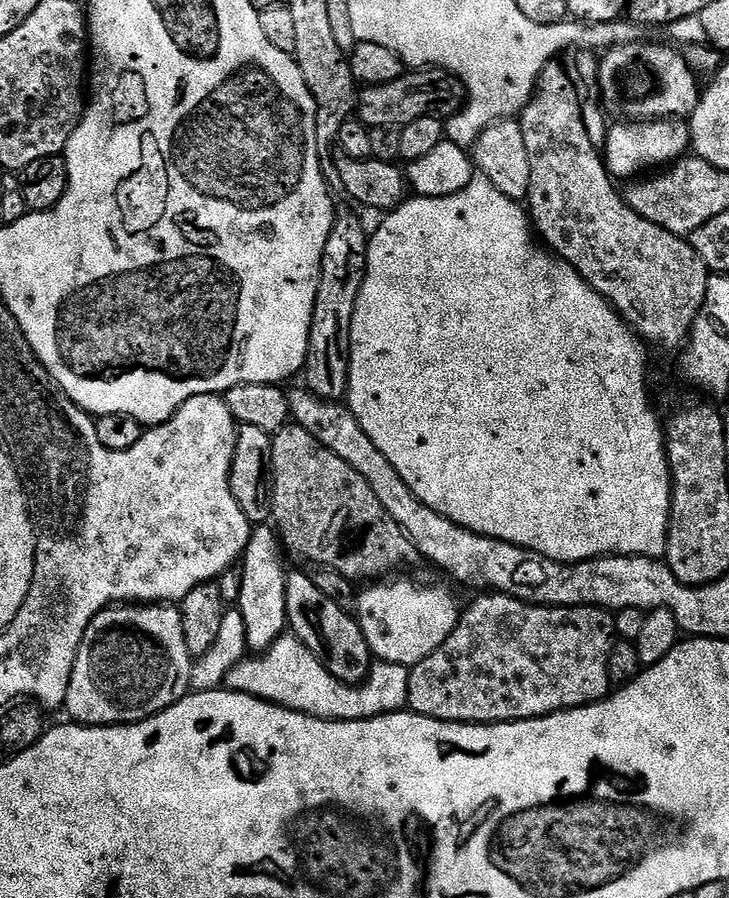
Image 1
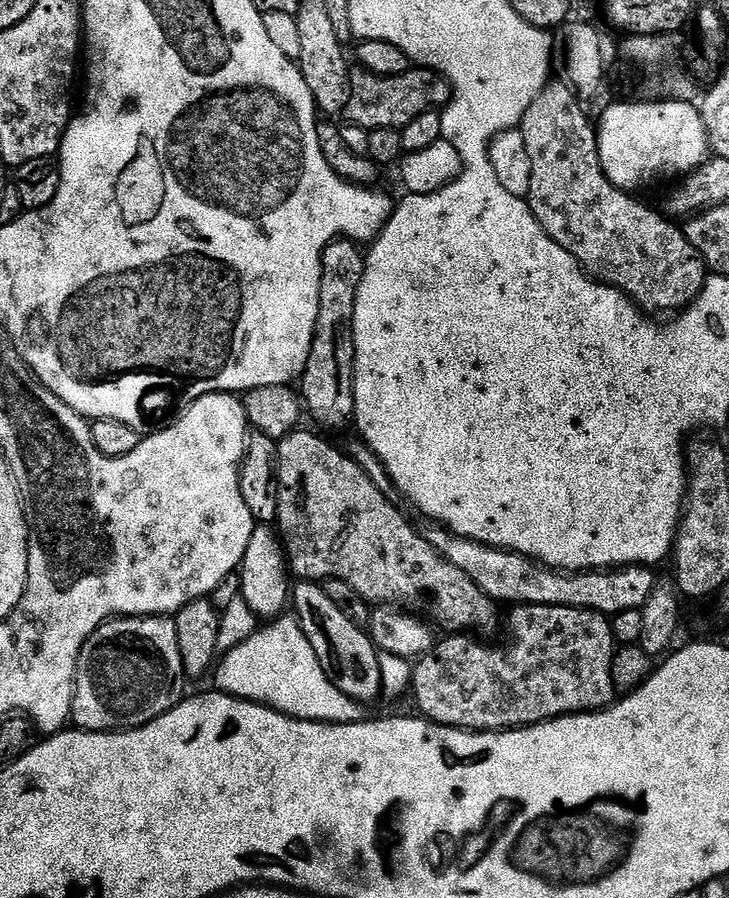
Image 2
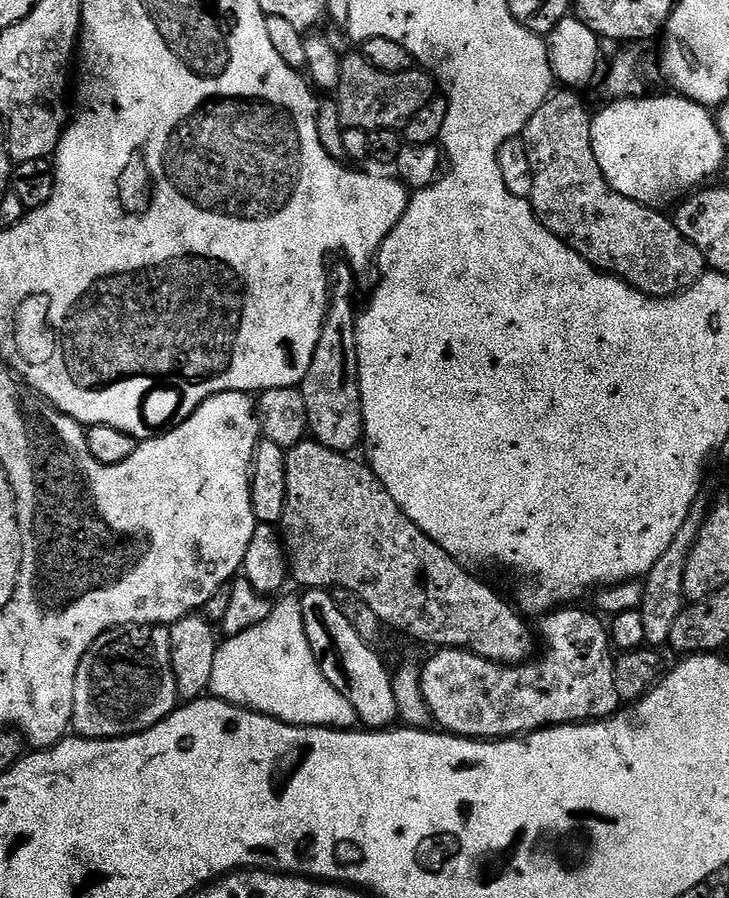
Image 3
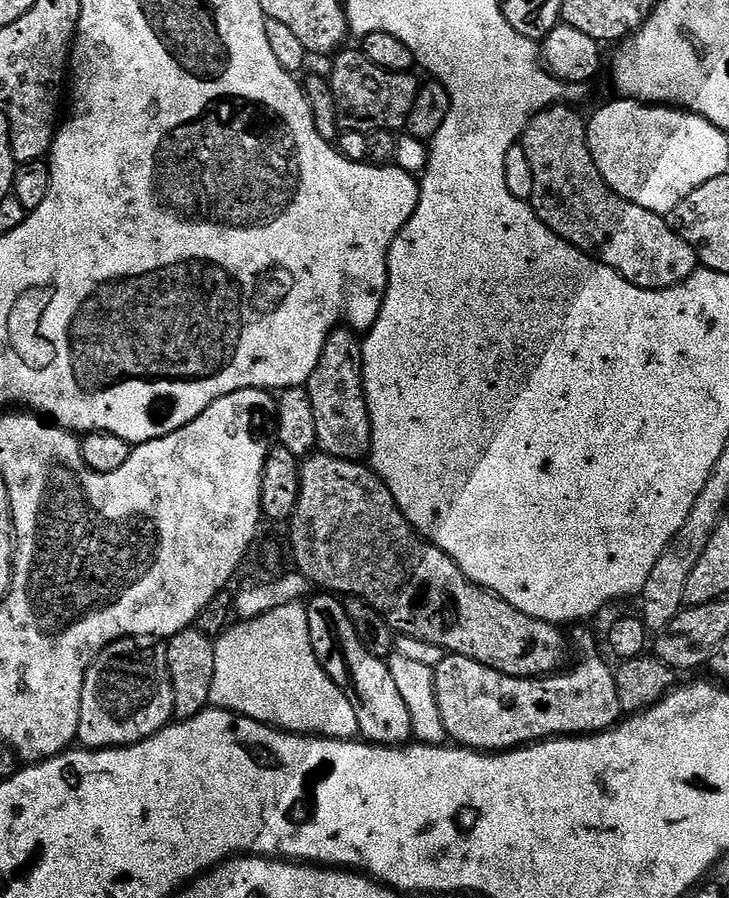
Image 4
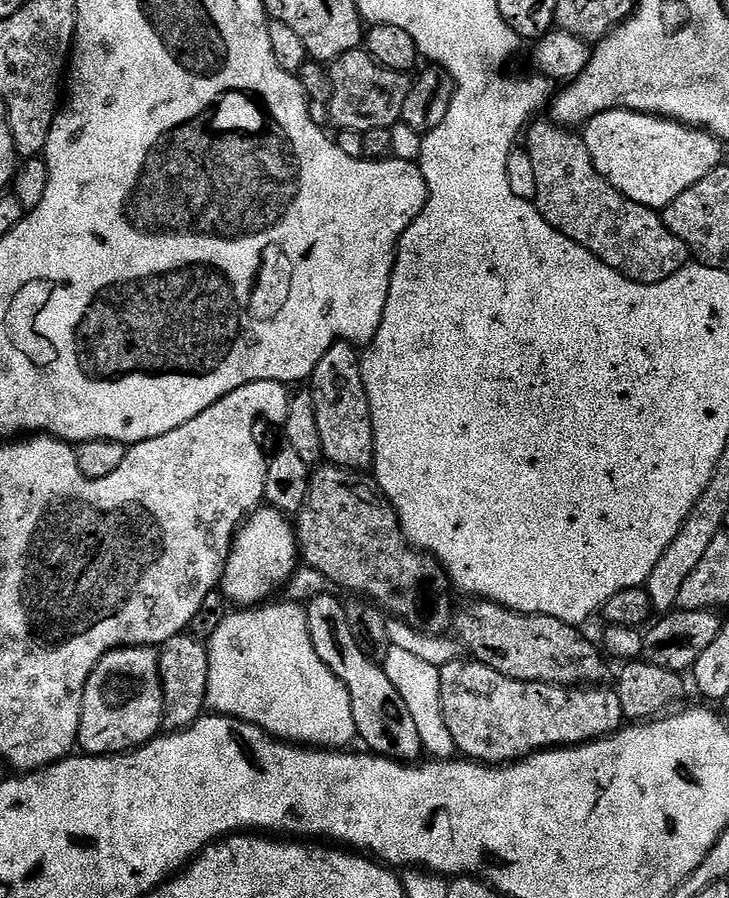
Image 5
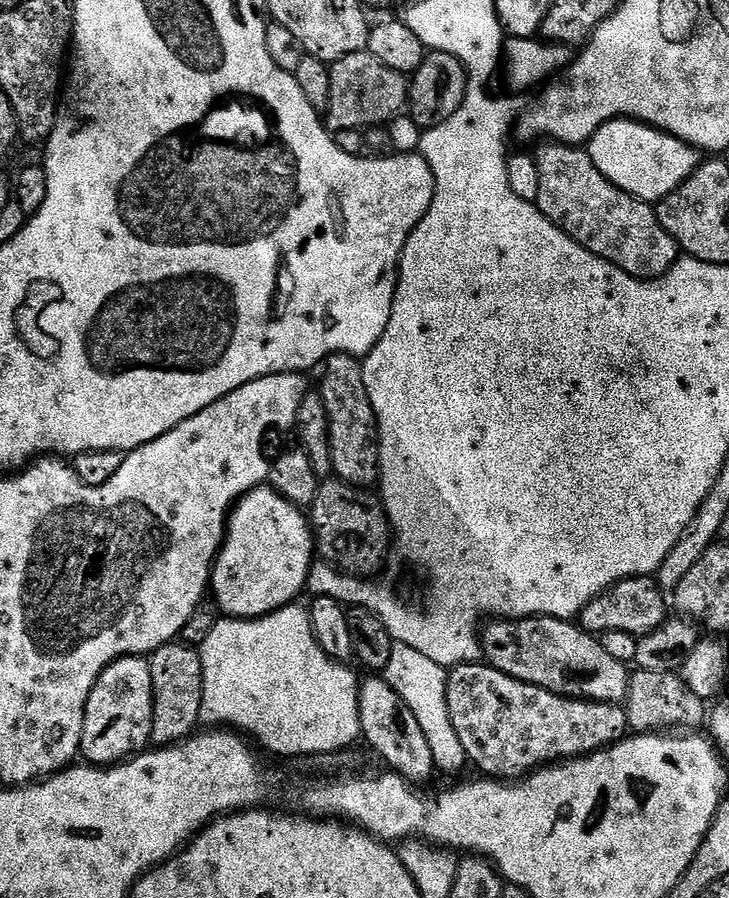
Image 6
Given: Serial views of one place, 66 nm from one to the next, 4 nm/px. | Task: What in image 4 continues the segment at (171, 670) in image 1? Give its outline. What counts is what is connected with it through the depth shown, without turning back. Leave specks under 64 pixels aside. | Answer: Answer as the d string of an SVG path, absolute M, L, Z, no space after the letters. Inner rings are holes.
M128 636L107 644L89 664L80 695L76 740L85 749L125 748L167 728L173 719L174 692L170 686L164 648L146 636Z

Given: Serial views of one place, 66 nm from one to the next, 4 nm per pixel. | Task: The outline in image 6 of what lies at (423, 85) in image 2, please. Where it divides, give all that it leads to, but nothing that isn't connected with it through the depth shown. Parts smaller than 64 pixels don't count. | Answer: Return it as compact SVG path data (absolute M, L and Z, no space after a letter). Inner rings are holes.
M366 50L346 54L346 58L330 67L330 102L326 109L328 131L335 134L342 130L363 130L387 125L405 111L409 87L410 80L405 73L390 70L390 66L382 66L374 54Z

